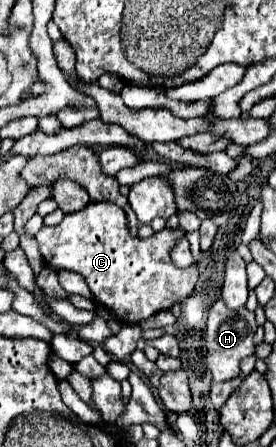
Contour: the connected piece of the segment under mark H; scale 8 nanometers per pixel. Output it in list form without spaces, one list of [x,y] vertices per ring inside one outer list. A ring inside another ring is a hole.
[[[217,300],[211,310],[209,310],[209,320],[207,320],[207,366],[213,374],[215,382],[225,382],[233,380],[241,374],[239,362],[245,356],[251,356],[255,352],[253,344],[253,334],[257,330],[255,322],[255,312],[241,308],[241,310],[231,310],[225,306],[223,300]]]

